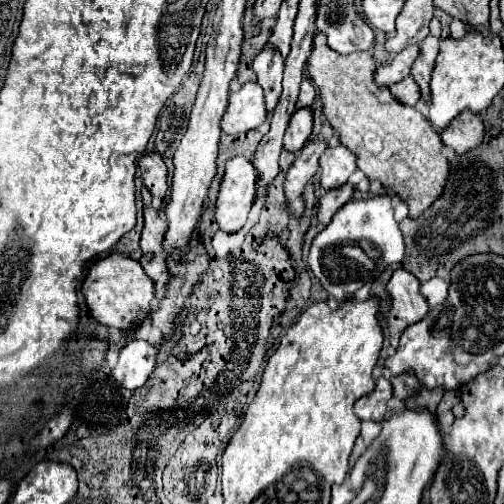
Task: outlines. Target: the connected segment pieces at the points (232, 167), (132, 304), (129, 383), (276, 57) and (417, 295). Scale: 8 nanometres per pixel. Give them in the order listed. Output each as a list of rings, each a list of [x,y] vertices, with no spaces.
[[[233,157],[225,163],[219,195],[215,201],[215,221],[227,233],[239,231],[249,215],[255,195],[257,171],[245,157]]]
[[[111,253],[95,261],[83,279],[81,291],[85,295],[89,313],[101,325],[113,327],[113,329],[133,327],[133,323],[137,323],[137,319],[141,319],[145,311],[151,311],[151,301],[155,297],[155,285],[145,275],[143,267],[135,259],[125,257],[121,253]]]
[[[135,339],[133,343],[127,343],[119,351],[117,365],[113,367],[115,381],[119,381],[119,385],[129,391],[143,387],[155,369],[155,357],[157,349],[149,341]]]
[[[267,43],[261,53],[253,57],[253,71],[257,75],[257,83],[265,91],[267,111],[273,111],[277,99],[281,95],[281,79],[283,79],[283,55]]]
[[[397,269],[387,285],[389,295],[393,299],[393,307],[385,319],[387,329],[389,329],[391,347],[397,347],[401,333],[409,325],[421,321],[429,311],[429,305],[425,297],[421,295],[419,285],[421,285],[419,279],[405,269]]]

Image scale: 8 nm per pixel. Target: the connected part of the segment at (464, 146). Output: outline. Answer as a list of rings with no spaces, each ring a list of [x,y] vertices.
[[[463,111],[453,119],[453,123],[441,133],[441,139],[447,147],[451,147],[457,155],[465,155],[467,151],[481,145],[485,137],[485,125],[479,115],[469,115]]]

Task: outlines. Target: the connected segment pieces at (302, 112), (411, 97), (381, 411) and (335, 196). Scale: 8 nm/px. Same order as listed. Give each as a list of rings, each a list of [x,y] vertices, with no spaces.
[[[309,107],[295,109],[295,113],[289,119],[287,131],[285,131],[285,149],[291,151],[291,153],[299,151],[305,145],[305,141],[309,139],[311,129],[313,129],[313,113],[311,113],[311,109]]]
[[[411,75],[405,77],[403,81],[391,85],[389,91],[391,91],[391,95],[393,95],[397,101],[401,101],[401,103],[405,103],[405,105],[411,105],[411,107],[421,99],[419,85],[415,83],[415,79],[413,79]]]
[[[379,377],[375,383],[375,389],[371,393],[367,393],[365,397],[357,399],[355,403],[355,415],[365,421],[381,421],[387,415],[387,403],[393,397],[393,389],[391,383],[385,377]]]
[[[345,183],[343,187],[327,191],[323,197],[319,197],[319,221],[327,225],[331,217],[353,197],[353,185]]]

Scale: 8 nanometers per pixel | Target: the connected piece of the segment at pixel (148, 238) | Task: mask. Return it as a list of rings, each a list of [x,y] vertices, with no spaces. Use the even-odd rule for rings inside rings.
[[[143,187],[141,193],[143,193],[143,217],[145,217],[145,225],[141,231],[141,249],[143,249],[143,253],[159,255],[161,253],[161,235],[165,235],[165,219],[161,219],[157,209],[153,209],[149,189]]]

